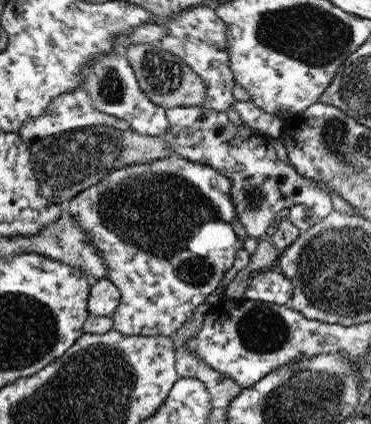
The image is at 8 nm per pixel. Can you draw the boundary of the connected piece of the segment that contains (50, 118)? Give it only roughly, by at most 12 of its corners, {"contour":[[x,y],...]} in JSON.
{"contour":[[83,88],[50,101],[48,114],[29,119],[25,143],[87,126],[130,130],[129,123],[98,112]]}

